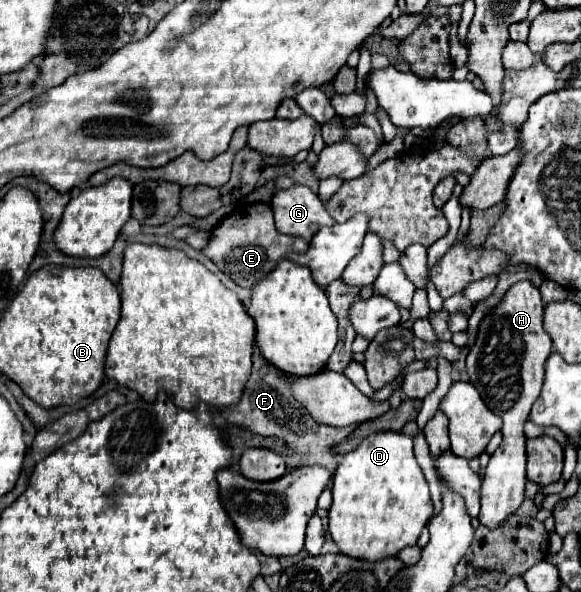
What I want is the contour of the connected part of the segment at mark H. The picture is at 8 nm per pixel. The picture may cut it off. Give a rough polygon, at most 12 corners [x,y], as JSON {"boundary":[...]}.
{"boundary":[[513,283],[481,321],[469,381],[503,419],[479,521],[525,497],[525,433],[553,341],[543,301]]}

